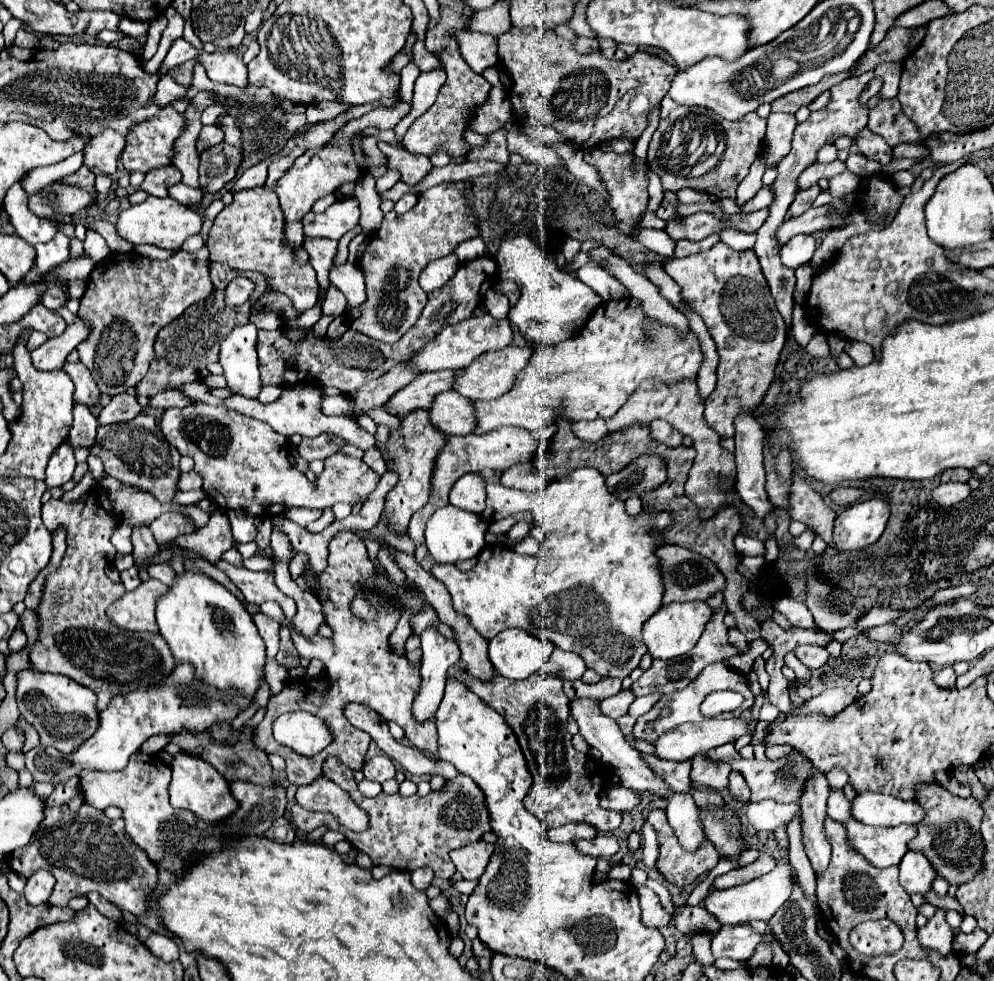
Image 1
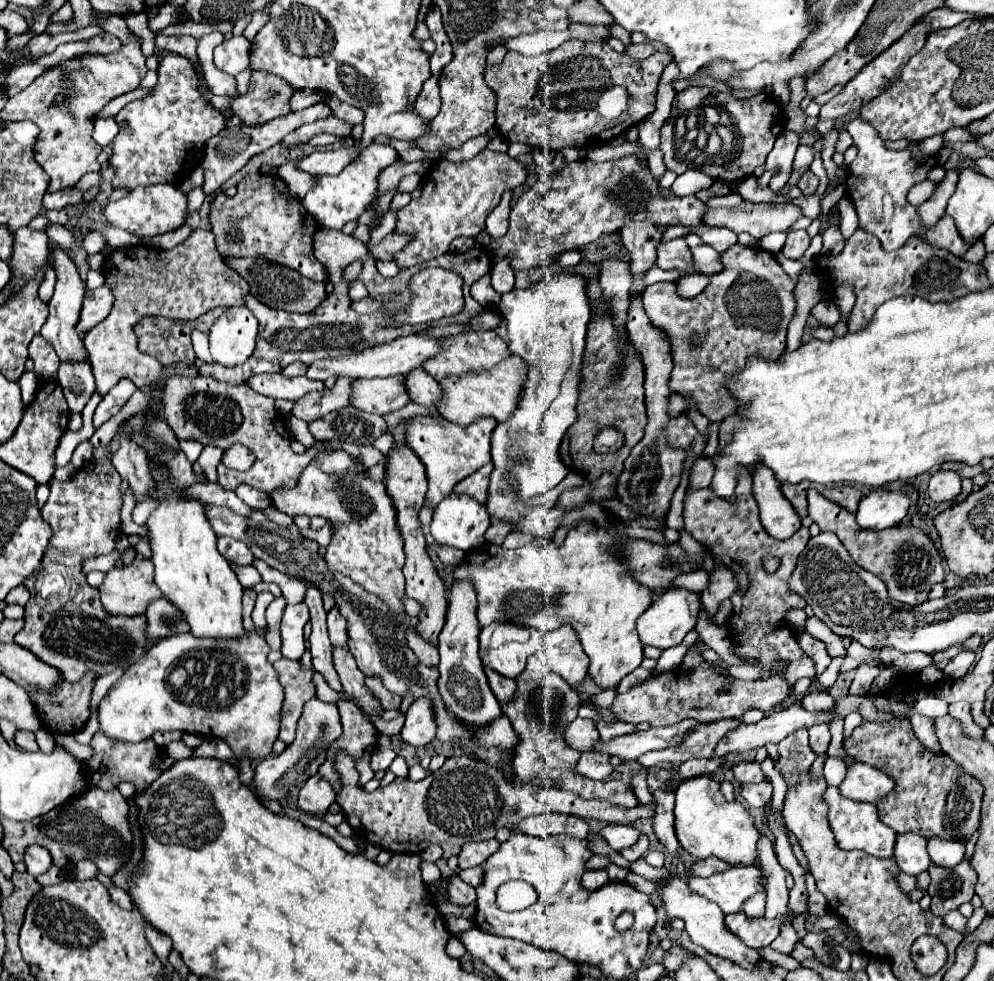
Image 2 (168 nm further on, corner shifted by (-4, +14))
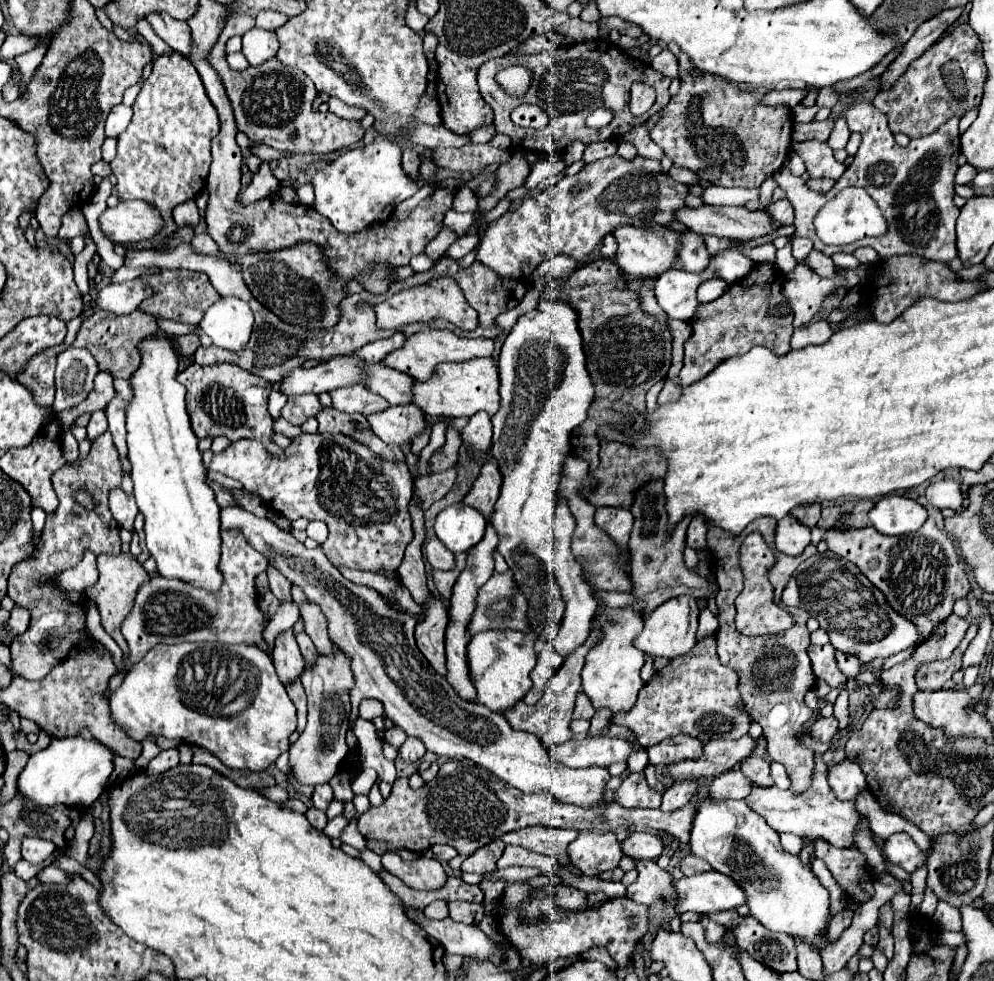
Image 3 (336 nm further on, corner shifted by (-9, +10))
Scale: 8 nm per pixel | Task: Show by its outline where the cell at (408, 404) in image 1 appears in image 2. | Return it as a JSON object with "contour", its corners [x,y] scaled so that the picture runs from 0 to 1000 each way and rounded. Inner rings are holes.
{"contour":[[[404,385],[356,387],[352,414],[374,422],[392,422],[412,410]]]}

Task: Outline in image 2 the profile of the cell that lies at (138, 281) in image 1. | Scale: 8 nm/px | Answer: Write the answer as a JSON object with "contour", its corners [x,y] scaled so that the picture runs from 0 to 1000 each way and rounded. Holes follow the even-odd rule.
{"contour":[[[195,234],[193,241],[173,257],[147,255],[141,251],[129,255],[119,253],[105,265],[103,279],[107,281],[107,292],[113,294],[117,308],[111,322],[97,330],[85,345],[85,355],[89,357],[97,385],[97,400],[101,404],[109,402],[109,398],[123,385],[133,387],[141,398],[149,398],[159,393],[167,383],[187,381],[187,377],[189,381],[199,379],[195,371],[173,371],[165,375],[157,365],[139,357],[135,330],[145,322],[195,326],[217,312],[243,312],[243,302],[252,298],[249,287],[223,267],[211,234]]]}

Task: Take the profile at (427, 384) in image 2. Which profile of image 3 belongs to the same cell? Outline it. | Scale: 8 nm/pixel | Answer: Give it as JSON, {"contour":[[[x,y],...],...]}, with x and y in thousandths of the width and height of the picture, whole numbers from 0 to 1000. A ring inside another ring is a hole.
{"contour":[[[379,373],[379,377],[371,381],[371,389],[367,389],[371,398],[385,404],[395,414],[415,410],[415,391],[418,387],[411,381],[387,373]]]}

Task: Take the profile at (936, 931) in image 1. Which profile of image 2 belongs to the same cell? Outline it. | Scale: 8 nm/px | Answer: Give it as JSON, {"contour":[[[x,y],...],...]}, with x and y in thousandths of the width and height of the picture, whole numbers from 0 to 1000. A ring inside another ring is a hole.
{"contour":[[[974,873],[960,885],[936,881],[934,891],[938,895],[934,911],[938,913],[936,928],[940,932],[950,934],[956,928],[964,928],[966,922],[978,917],[982,903],[982,889],[978,887]]]}

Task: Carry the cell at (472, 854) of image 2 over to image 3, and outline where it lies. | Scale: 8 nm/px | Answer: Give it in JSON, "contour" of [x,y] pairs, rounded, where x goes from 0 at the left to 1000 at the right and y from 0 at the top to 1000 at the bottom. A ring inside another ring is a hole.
{"contour":[[[504,856],[492,858],[484,866],[478,866],[472,875],[468,875],[464,887],[466,889],[478,889],[478,891],[488,891],[488,889],[498,887],[498,881],[504,875],[506,864],[508,864],[508,860]]]}

